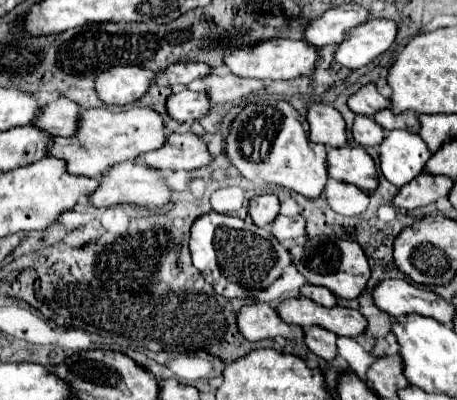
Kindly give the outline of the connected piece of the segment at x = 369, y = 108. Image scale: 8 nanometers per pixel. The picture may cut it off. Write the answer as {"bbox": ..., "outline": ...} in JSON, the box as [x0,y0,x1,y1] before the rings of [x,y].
{"bbox":[348,85,390,117],"outline":[[[364,85],[358,93],[354,93],[350,99],[348,99],[348,107],[358,113],[358,115],[368,115],[372,117],[376,111],[380,109],[388,109],[390,107],[390,99],[384,99],[376,85]]]}

